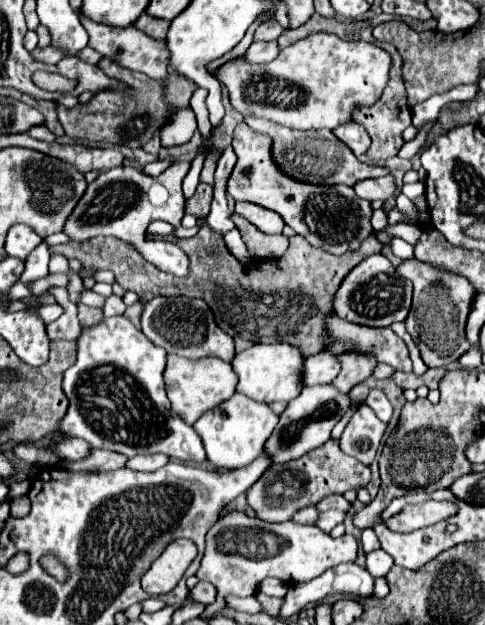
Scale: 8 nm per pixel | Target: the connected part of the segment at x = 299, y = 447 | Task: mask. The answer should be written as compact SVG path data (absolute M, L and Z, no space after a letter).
M306 386L302 392L288 402L286 410L280 414L280 422L276 424L272 436L264 444L264 454L272 460L272 464L284 464L288 460L296 460L310 450L320 448L330 440L330 432L342 414L350 408L350 398L338 392L334 386Z

